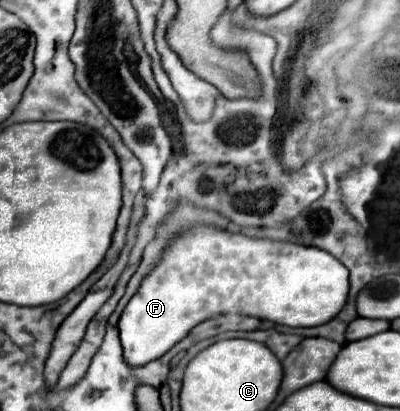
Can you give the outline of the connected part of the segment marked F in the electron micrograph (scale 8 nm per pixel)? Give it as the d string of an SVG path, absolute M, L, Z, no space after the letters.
M195 226L165 248L161 262L147 278L143 278L137 294L125 306L119 318L123 358L131 368L145 366L169 352L169 348L183 340L199 322L227 312L255 316L291 328L321 326L333 320L345 308L347 294L349 270L329 252L299 244L295 246L287 242L247 238L243 234L229 234L211 226Z

